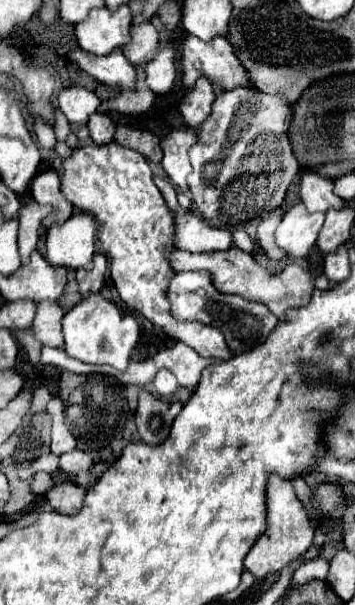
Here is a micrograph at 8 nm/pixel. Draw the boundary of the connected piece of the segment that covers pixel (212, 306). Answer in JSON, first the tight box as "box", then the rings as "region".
{"box":[169,272,277,354],"region":[[[179,272],[179,274],[175,274],[169,284],[169,302],[171,302],[171,312],[175,318],[197,320],[207,326],[219,328],[225,336],[227,346],[235,354],[263,344],[277,324],[277,318],[269,312],[269,308],[265,304],[249,302],[241,296],[229,296],[229,294],[219,292],[213,286],[213,278],[209,272]]]}

